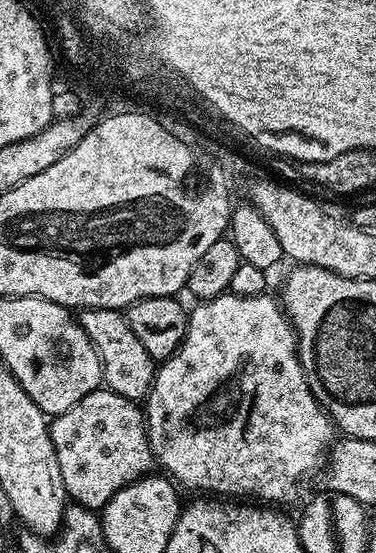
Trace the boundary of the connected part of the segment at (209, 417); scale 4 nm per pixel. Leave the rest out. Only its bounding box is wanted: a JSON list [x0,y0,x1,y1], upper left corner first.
[145,294,337,502]

